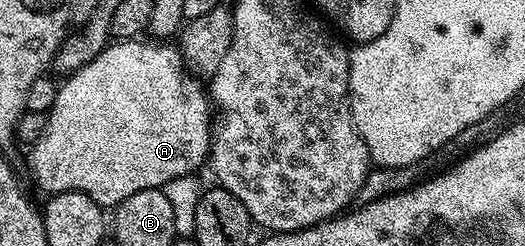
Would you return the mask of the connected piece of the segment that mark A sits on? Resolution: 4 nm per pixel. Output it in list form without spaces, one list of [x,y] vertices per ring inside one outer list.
[[[117,39],[106,45],[104,51],[95,55],[81,69],[72,70],[64,82],[60,82],[53,108],[47,114],[45,134],[28,150],[29,169],[33,172],[33,181],[45,192],[52,195],[59,192],[85,192],[102,207],[116,207],[123,199],[135,195],[135,191],[160,189],[171,179],[196,174],[201,164],[206,164],[211,153],[211,101],[207,89],[200,85],[198,78],[190,73],[181,59],[180,48],[173,43],[162,43],[157,39]]]

